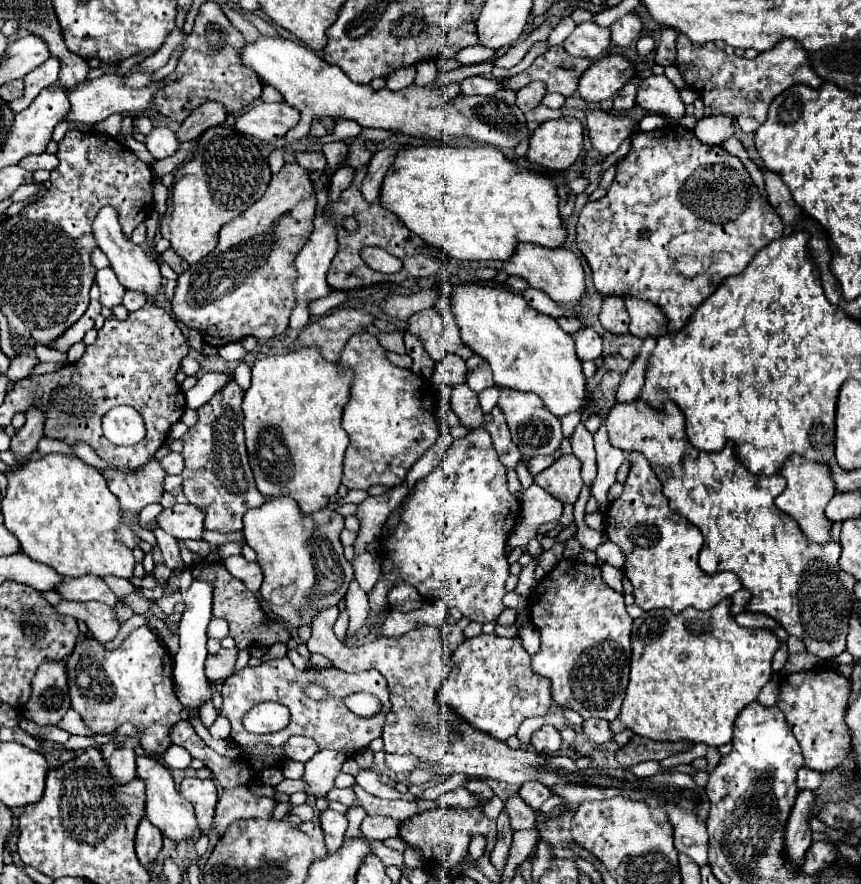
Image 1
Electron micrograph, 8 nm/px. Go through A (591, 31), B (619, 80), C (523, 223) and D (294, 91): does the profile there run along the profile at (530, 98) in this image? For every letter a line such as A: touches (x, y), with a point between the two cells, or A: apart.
A: apart
B: apart
C: apart
D: touches (518, 106)

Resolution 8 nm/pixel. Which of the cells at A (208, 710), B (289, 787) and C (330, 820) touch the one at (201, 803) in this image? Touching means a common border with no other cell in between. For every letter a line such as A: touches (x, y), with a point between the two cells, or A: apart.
A: apart
B: apart
C: apart

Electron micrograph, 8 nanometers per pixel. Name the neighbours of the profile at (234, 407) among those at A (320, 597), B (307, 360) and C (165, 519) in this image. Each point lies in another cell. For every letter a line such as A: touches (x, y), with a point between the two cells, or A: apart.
A: touches (249, 510)
B: touches (251, 469)
C: touches (200, 510)

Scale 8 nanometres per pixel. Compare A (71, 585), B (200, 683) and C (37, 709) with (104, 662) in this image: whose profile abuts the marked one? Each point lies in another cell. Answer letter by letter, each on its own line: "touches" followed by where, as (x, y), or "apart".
A: apart
B: touches (173, 684)
C: touches (67, 683)

